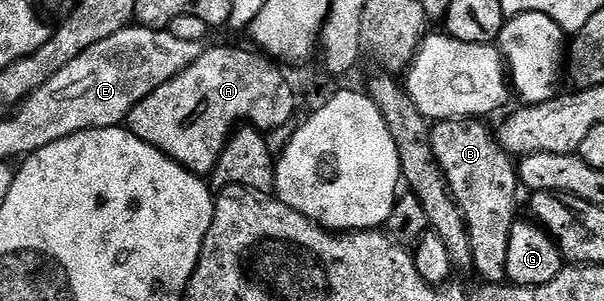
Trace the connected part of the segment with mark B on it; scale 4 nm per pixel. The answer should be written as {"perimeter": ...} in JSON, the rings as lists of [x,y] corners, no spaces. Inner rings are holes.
{"perimeter":[[[464,118],[462,120],[441,120],[438,121],[431,129],[431,145],[433,146],[433,154],[437,158],[437,162],[441,166],[441,170],[445,178],[447,179],[447,185],[451,191],[451,196],[457,202],[457,206],[461,210],[461,214],[465,220],[465,226],[469,230],[469,242],[473,246],[473,262],[475,267],[473,269],[474,275],[479,275],[478,278],[482,283],[485,284],[502,284],[507,280],[507,259],[509,258],[509,234],[513,230],[515,221],[517,219],[517,213],[515,213],[515,207],[519,204],[518,192],[521,192],[521,185],[519,182],[519,173],[517,171],[516,161],[513,159],[511,153],[505,151],[499,145],[496,133],[491,132],[486,128],[484,121],[479,118]]]}

